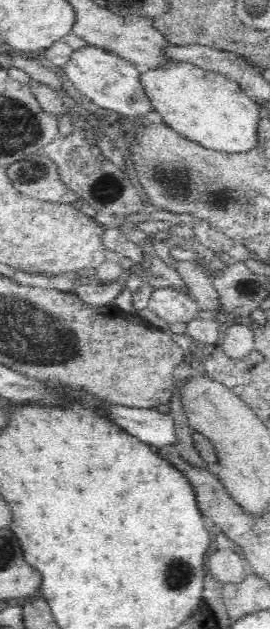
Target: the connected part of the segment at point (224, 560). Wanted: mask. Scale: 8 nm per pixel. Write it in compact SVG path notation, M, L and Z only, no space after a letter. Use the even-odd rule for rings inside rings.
M217 549L210 555L206 565L214 578L223 581L225 584L242 583L246 577L254 574L247 559L229 549Z

